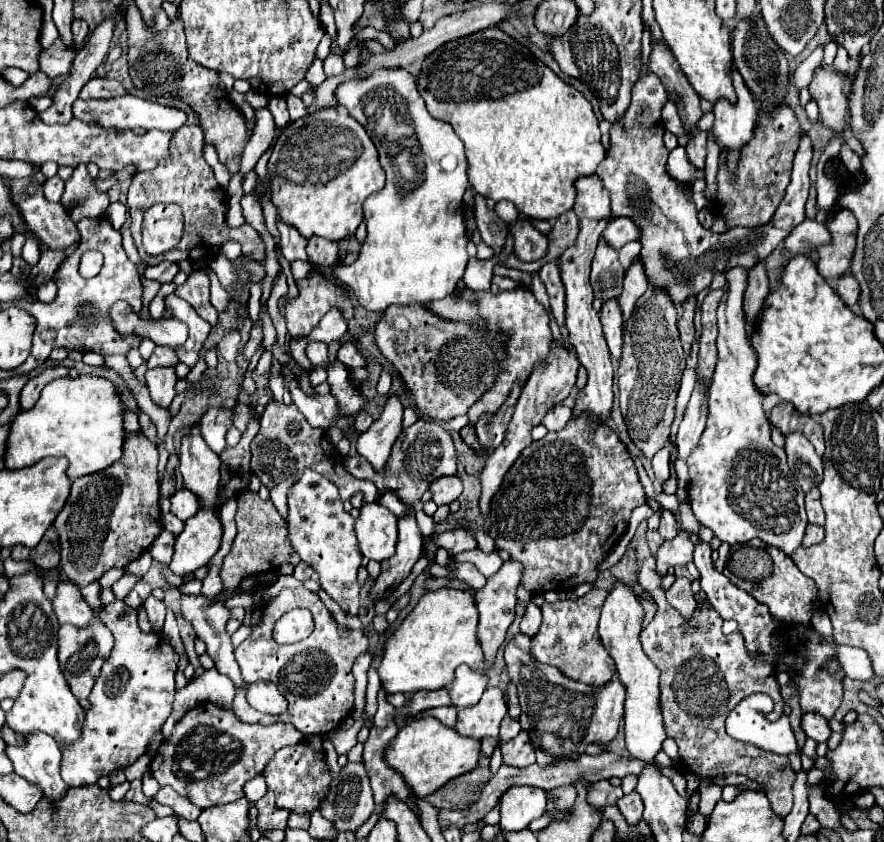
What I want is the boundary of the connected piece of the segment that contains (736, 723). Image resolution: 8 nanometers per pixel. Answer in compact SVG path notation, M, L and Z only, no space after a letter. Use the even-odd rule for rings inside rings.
M756 693L744 698L726 718L726 732L734 740L740 740L740 742L746 742L746 744L750 742L750 744L754 744L756 748L762 748L762 750L770 750L770 752L776 752L776 754L800 754L796 740L794 740L794 734L792 734L792 728L790 728L790 722L788 722L788 716L782 714L776 722L767 720L767 715L773 707L772 699L766 694Z

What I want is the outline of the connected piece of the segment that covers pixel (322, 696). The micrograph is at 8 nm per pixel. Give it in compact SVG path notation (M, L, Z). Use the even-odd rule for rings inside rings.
M304 586L300 588L284 588L274 600L262 606L264 616L262 624L252 628L252 636L244 640L236 650L236 660L240 664L242 676L246 682L256 682L256 680L272 680L282 696L290 702L290 710L280 714L280 716L270 716L262 714L246 702L242 692L236 692L234 696L234 708L232 712L238 716L238 720L246 724L274 724L274 722L292 722L304 736L312 734L328 734L330 730L338 728L342 718L348 716L354 708L354 676L352 676L352 664L354 660L368 650L368 638L352 630L348 636L340 636L336 630L336 620L324 606L324 602L318 598L318 594L306 590ZM294 608L310 608L314 614L316 628L314 632L296 644L278 644L272 638L272 628L284 612L290 612Z

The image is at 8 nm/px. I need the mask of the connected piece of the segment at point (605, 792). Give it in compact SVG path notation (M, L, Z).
M608 780L604 782L594 782L590 784L588 788L588 802L594 806L594 808L600 808L600 806L614 806L618 802L618 798L622 798L624 792L616 786L612 786Z

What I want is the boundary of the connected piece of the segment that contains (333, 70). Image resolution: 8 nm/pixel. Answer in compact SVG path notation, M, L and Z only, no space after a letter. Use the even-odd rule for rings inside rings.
M330 52L330 54L324 58L324 72L326 72L328 76L342 74L342 72L344 72L344 60L342 60L342 56Z

